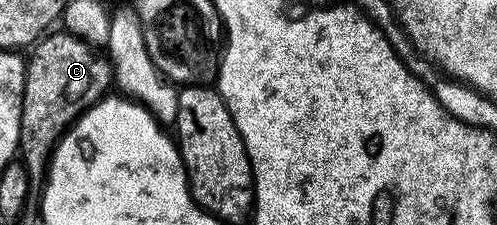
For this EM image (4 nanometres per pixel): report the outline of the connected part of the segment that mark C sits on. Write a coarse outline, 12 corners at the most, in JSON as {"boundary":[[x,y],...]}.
{"boundary":[[68,31],[25,59],[18,154],[42,192],[59,138],[113,87]]}

